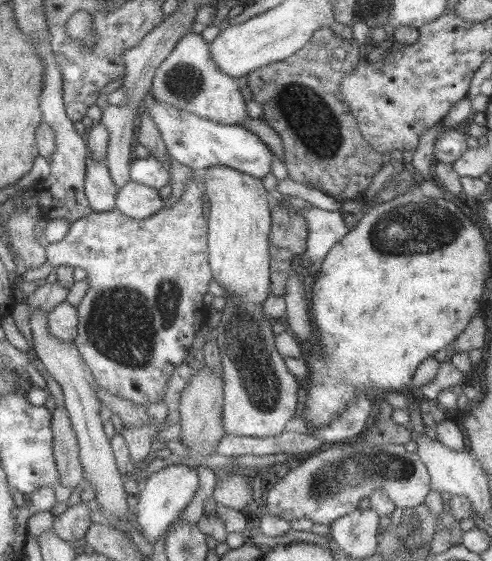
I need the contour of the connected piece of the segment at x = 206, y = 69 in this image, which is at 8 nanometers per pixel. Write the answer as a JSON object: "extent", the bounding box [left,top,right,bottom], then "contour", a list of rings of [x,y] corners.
{"extent":[147,30,246,126],"contour":[[[188,30],[172,48],[172,52],[164,58],[163,62],[154,72],[151,80],[150,90],[147,93],[147,100],[166,103],[172,107],[190,111],[190,113],[206,117],[206,119],[220,124],[242,126],[242,119],[246,119],[246,103],[240,94],[240,84],[235,77],[219,72],[210,60],[210,50],[200,34]]]}

